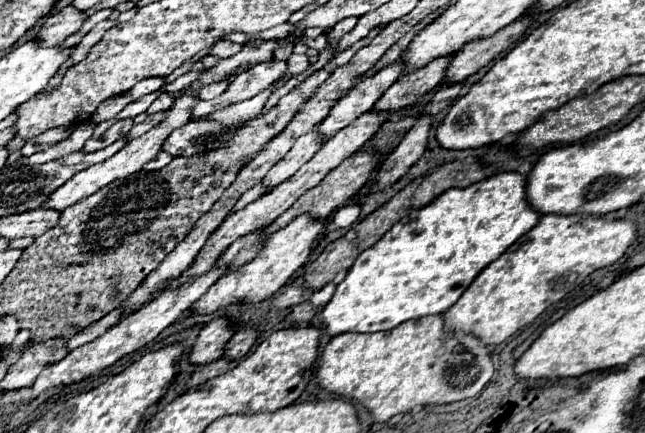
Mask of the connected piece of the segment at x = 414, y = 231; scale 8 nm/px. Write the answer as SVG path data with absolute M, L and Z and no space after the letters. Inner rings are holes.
M502 172L488 180L468 186L466 190L446 190L438 200L414 214L406 216L402 222L394 224L372 248L364 250L344 282L338 284L332 300L322 310L322 324L330 336L344 332L380 332L392 330L398 324L422 318L428 314L442 314L462 292L472 284L472 280L500 254L504 254L520 236L530 232L542 218L526 200L526 176L518 172Z

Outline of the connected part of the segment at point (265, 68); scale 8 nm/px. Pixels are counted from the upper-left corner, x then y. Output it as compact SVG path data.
M272 58L268 62L262 62L262 64L254 66L248 72L238 74L232 80L232 84L229 85L228 89L219 97L211 102L198 102L192 108L192 116L194 118L208 116L208 114L212 114L212 112L216 112L220 108L242 102L242 100L248 100L248 98L260 94L264 88L268 88L272 82L276 82L280 76L284 76L286 68L288 68L286 62Z

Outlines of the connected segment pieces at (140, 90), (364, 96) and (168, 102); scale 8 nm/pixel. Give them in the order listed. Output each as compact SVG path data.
M146 78L146 80L138 82L138 86L134 86L134 90L130 90L130 98L138 100L150 92L158 92L164 84L166 84L164 78Z
M398 60L398 62L382 68L374 76L362 78L350 94L346 94L342 100L338 100L338 104L334 106L334 110L330 112L326 122L322 122L318 126L320 140L322 142L330 140L338 130L352 124L360 114L372 110L376 100L388 90L390 84L394 84L400 78L400 74L402 74L402 62Z
M160 92L160 96L150 104L150 114L156 114L156 112L164 112L164 110L170 110L174 106L174 100L168 92Z

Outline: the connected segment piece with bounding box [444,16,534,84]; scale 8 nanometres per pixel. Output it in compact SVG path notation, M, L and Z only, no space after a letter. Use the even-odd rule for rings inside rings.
M522 16L516 22L504 26L496 34L492 34L490 38L486 38L482 42L474 42L474 46L466 46L462 52L458 52L450 60L450 64L446 68L444 84L460 84L468 76L476 74L480 68L484 68L488 62L492 62L502 52L506 52L512 44L516 44L524 36L524 32L528 30L532 20L534 20L532 16Z

